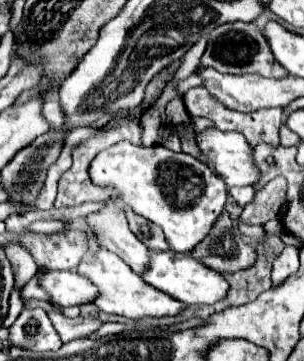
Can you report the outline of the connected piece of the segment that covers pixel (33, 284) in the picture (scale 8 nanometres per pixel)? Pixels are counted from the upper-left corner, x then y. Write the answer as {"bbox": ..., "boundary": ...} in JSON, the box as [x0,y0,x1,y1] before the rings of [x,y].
{"bbox":[23,278,61,308],"boundary":[[[31,278],[31,280],[25,284],[25,288],[23,288],[23,296],[25,296],[25,298],[41,298],[41,300],[51,303],[55,308],[61,308],[61,306],[55,303],[53,298],[41,288],[41,284],[39,284],[37,278]]]}

